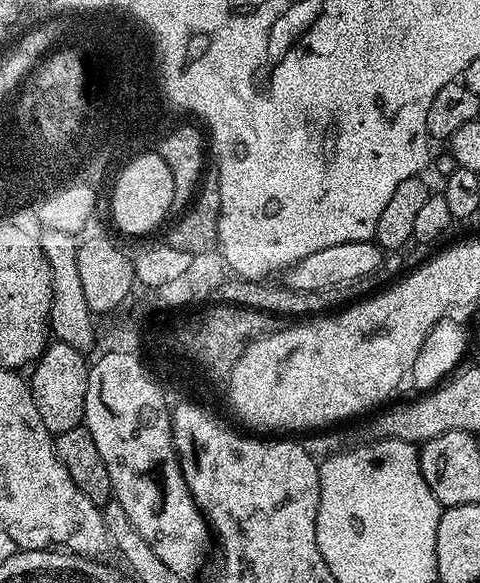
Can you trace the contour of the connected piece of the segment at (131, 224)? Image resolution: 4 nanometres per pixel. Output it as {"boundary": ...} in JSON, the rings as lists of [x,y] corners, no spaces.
{"boundary":[[[144,151],[133,157],[115,173],[116,185],[112,188],[112,220],[128,236],[144,236],[152,232],[172,212],[174,202],[174,177],[170,175],[170,166],[160,156],[159,151]]]}

